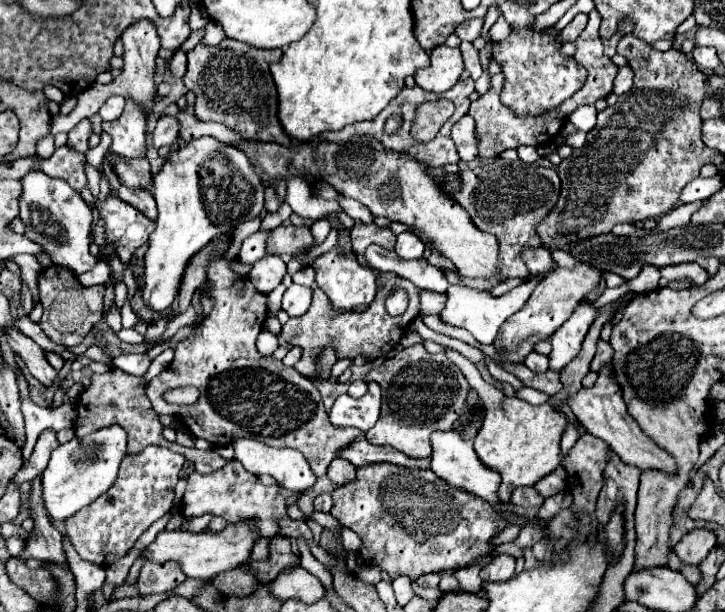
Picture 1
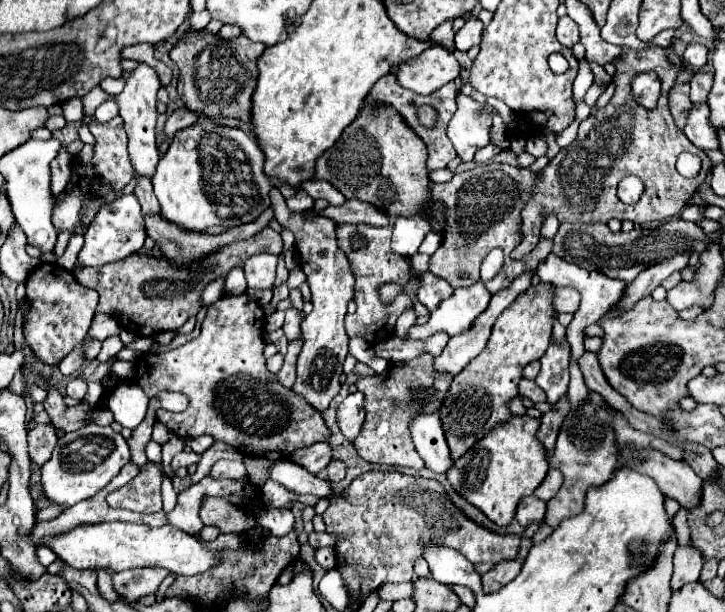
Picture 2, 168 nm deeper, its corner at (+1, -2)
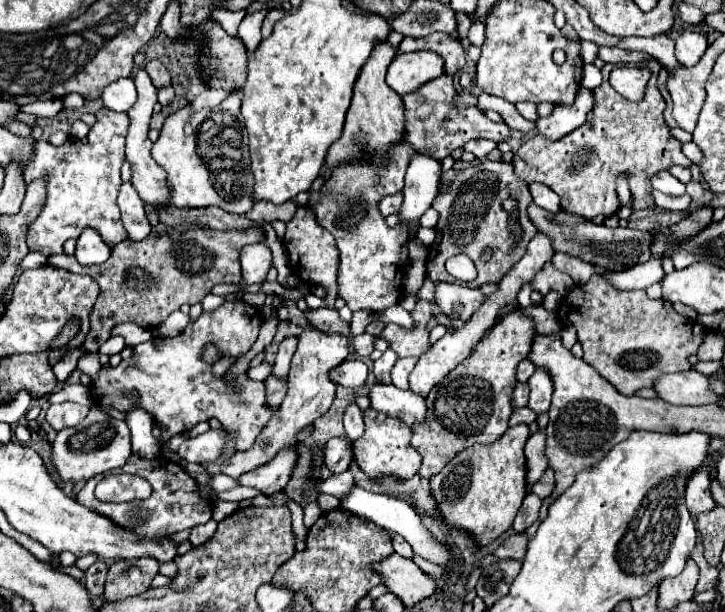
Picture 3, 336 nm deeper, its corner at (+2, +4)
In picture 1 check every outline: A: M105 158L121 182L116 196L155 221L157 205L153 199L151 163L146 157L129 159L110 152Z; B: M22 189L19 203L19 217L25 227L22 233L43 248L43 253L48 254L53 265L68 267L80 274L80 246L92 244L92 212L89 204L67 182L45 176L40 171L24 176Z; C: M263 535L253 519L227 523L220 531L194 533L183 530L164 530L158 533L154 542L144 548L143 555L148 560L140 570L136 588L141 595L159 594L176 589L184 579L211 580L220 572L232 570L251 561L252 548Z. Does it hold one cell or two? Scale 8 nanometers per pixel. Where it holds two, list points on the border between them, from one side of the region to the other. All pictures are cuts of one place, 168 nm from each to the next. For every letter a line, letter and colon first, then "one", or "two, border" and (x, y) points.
A: two, border (121, 185), (136, 187), (151, 189)
B: one
C: two, border (148, 561), (163, 562), (174, 559), (187, 578)

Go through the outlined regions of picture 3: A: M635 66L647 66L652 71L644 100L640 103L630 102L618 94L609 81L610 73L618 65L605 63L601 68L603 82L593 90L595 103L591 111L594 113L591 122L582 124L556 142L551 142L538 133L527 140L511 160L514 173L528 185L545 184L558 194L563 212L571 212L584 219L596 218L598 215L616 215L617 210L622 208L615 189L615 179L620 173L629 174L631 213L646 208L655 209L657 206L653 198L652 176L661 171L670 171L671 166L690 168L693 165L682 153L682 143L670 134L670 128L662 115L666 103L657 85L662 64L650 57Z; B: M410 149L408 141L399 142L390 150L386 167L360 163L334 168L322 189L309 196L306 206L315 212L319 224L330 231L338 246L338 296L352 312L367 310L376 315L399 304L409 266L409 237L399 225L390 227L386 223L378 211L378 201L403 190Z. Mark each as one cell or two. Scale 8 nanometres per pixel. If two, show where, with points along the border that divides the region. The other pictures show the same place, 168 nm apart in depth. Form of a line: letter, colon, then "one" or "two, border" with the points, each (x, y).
A: one
B: one

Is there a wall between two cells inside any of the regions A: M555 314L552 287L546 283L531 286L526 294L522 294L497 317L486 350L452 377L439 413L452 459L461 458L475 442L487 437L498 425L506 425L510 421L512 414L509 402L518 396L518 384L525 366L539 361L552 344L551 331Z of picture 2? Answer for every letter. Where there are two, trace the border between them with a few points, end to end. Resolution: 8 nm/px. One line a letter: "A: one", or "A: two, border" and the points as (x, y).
A: one

